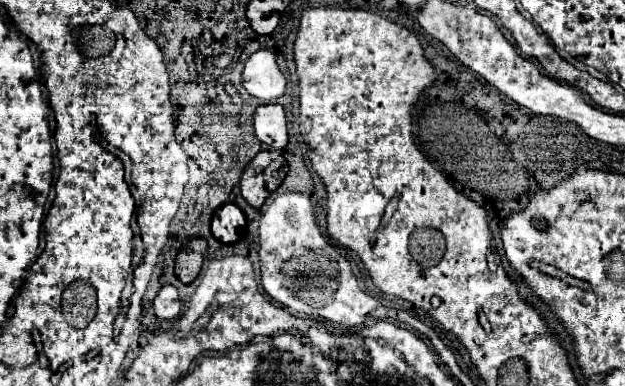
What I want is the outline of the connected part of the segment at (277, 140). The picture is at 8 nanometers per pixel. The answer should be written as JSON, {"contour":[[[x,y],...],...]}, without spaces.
{"contour":[[[261,105],[253,115],[253,129],[255,137],[269,145],[271,149],[283,149],[289,141],[287,137],[287,121],[285,111],[281,105]]]}

